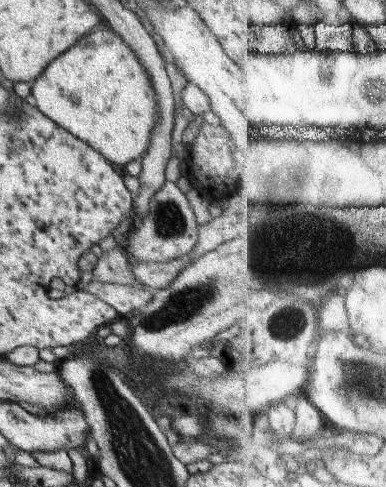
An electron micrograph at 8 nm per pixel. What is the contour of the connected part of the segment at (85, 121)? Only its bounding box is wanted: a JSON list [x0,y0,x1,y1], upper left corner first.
[32,25,157,165]

